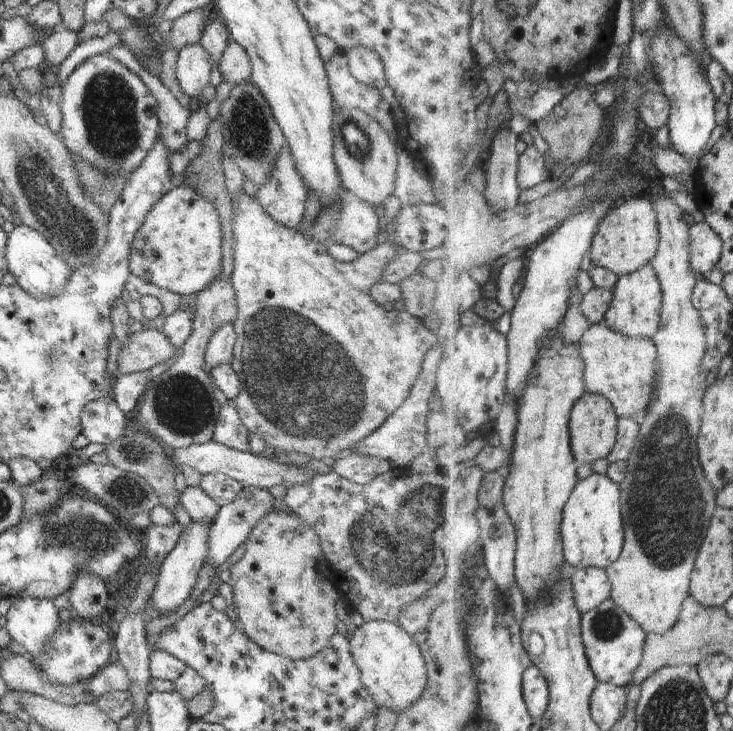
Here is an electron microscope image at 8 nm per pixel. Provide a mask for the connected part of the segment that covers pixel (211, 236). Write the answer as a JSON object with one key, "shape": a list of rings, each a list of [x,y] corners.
{"shape":[[[175,184],[148,211],[144,224],[136,231],[129,254],[134,276],[158,288],[194,296],[206,288],[222,268],[222,223],[210,202],[184,184]]]}

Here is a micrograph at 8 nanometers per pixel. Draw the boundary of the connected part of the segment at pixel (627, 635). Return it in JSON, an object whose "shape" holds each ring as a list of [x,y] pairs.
{"shape":[[[612,598],[583,616],[583,639],[599,682],[612,683],[619,687],[632,684],[636,671],[643,663],[647,638],[643,625]]]}

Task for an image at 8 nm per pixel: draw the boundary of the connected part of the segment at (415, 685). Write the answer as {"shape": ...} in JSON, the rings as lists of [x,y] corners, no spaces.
{"shape":[[[366,621],[348,638],[362,684],[368,689],[378,708],[402,714],[423,693],[434,695],[428,685],[429,677],[421,640],[410,636],[400,625],[388,621]]]}

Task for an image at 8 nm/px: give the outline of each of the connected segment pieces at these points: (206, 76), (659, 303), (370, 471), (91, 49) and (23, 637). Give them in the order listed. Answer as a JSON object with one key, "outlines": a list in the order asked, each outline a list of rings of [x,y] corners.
{"outlines":[[[[199,42],[179,50],[175,75],[181,90],[192,98],[194,105],[203,102],[203,88],[217,80],[210,55]]],[[[650,264],[631,275],[621,275],[615,288],[612,308],[607,312],[604,320],[608,321],[616,332],[632,338],[652,338],[663,324],[664,297],[663,284],[654,265]]],[[[346,455],[329,463],[338,476],[357,485],[367,485],[392,468],[387,460],[366,455]]],[[[110,31],[105,37],[96,37],[92,40],[82,42],[74,47],[68,58],[60,65],[58,71],[58,80],[61,85],[70,76],[73,70],[76,70],[84,60],[97,54],[104,54],[109,51],[110,47],[120,45],[121,33]]],[[[18,597],[13,600],[2,624],[31,660],[46,650],[45,644],[59,626],[58,609],[52,599]]]]}

